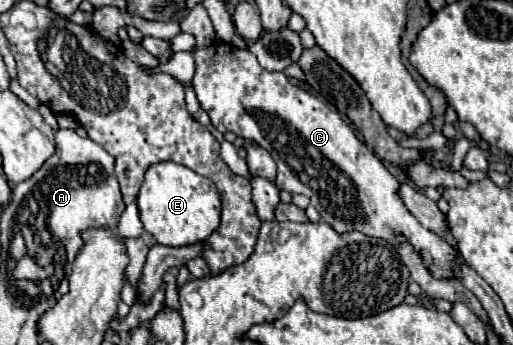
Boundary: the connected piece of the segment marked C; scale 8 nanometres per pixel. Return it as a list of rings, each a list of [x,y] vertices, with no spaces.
[[[214,41],[206,49],[192,49],[196,57],[194,91],[202,109],[210,115],[212,125],[220,131],[232,131],[242,139],[262,145],[278,165],[276,185],[288,193],[302,193],[316,207],[322,221],[332,225],[336,233],[360,231],[370,237],[378,237],[396,245],[396,235],[404,235],[408,243],[418,251],[426,269],[434,279],[456,279],[460,253],[444,237],[428,231],[406,211],[400,197],[400,181],[384,167],[384,163],[356,137],[352,127],[328,105],[319,95],[302,91],[292,85],[284,73],[270,73],[260,67],[260,63],[246,49],[238,49],[224,41]]]

